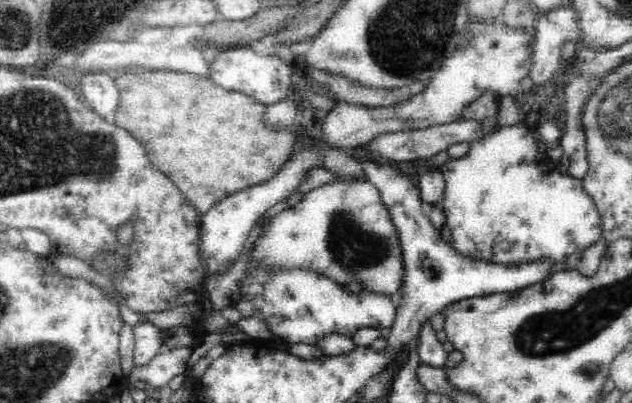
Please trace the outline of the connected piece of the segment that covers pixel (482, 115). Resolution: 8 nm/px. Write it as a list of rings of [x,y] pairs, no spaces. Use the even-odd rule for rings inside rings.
[[[489,91],[483,93],[478,100],[466,106],[457,120],[475,120],[477,123],[481,123],[481,131],[491,134],[495,132],[496,114],[499,112],[501,99],[501,97],[497,97],[497,94]]]

